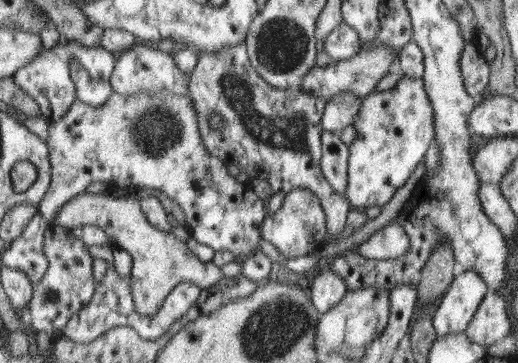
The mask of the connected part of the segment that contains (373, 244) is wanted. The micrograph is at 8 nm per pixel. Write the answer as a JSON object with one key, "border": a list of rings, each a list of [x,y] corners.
{"border":[[[392,222],[353,250],[366,259],[390,259],[404,256],[404,252],[408,252],[408,246],[410,241],[405,230]]]}

